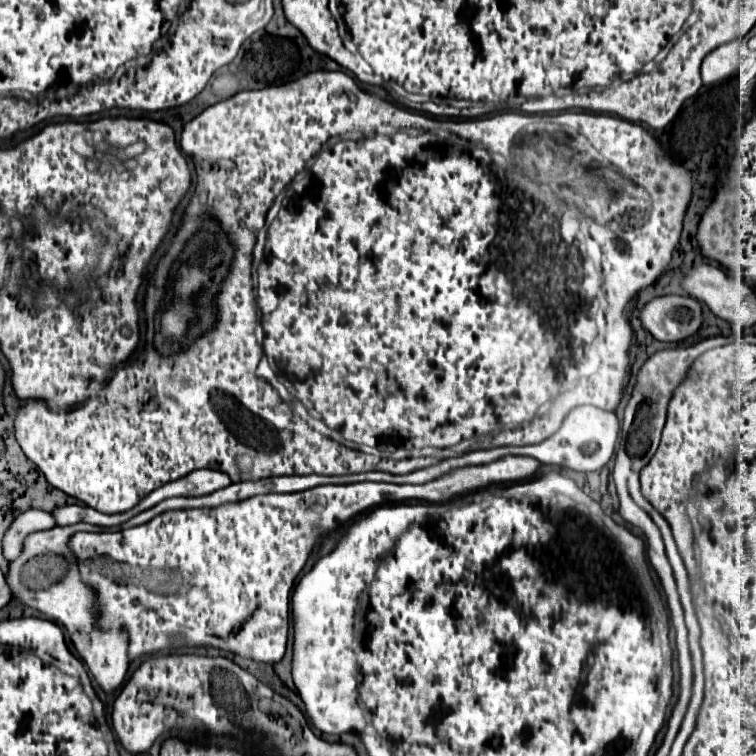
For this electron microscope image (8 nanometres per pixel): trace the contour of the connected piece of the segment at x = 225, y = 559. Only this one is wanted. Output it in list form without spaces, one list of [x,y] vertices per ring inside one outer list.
[[[506,456],[484,466],[460,468],[422,486],[360,482],[346,486],[318,486],[294,494],[252,496],[242,502],[222,504],[218,508],[168,510],[142,526],[120,532],[78,532],[70,538],[70,550],[78,558],[82,578],[96,592],[100,626],[106,630],[126,628],[130,632],[130,660],[138,658],[140,654],[154,654],[182,646],[212,646],[256,662],[276,664],[286,652],[290,590],[318,538],[332,534],[332,530],[336,530],[340,524],[346,524],[360,512],[366,512],[374,506],[404,500],[440,504],[490,484],[526,480],[534,476],[538,468],[540,462],[534,458]]]

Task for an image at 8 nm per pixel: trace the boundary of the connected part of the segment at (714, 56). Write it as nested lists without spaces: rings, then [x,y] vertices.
[[[740,40],[722,44],[720,48],[712,50],[702,62],[702,82],[712,84],[724,78],[730,78],[738,70],[738,44]]]

